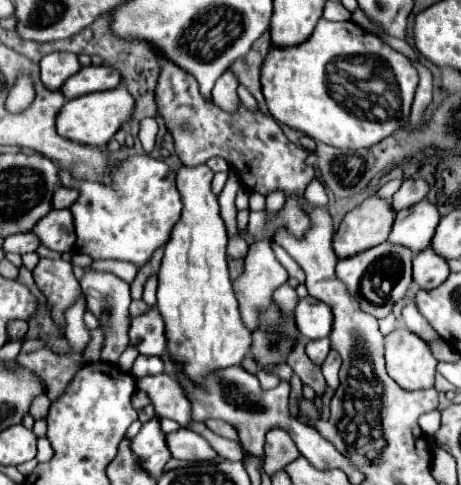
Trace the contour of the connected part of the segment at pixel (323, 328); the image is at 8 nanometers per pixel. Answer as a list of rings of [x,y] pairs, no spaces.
[[[307,295],[305,299],[299,299],[295,307],[295,321],[297,321],[299,333],[305,339],[321,339],[321,337],[329,337],[331,333],[333,313],[329,305]]]

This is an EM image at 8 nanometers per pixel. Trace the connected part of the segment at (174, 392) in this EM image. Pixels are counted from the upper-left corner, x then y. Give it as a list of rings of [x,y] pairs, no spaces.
[[[165,373],[141,377],[137,379],[137,387],[151,397],[151,403],[159,417],[173,419],[181,427],[187,427],[191,421],[191,403],[183,395],[175,377],[169,377]]]

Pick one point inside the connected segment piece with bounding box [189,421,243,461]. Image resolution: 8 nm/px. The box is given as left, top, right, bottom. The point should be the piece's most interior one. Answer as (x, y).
(227, 449)

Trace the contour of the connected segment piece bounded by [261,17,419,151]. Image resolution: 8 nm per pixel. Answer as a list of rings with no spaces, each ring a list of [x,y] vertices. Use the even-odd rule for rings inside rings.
[[[319,19],[313,35],[297,45],[297,47],[287,47],[287,49],[269,49],[269,55],[263,63],[261,69],[261,85],[263,85],[263,95],[267,101],[267,107],[279,123],[285,123],[315,141],[321,141],[331,147],[339,149],[365,149],[377,145],[377,141],[383,141],[385,137],[393,135],[397,127],[401,127],[409,119],[413,95],[419,83],[417,69],[411,65],[411,61],[391,49],[385,41],[381,41],[377,35],[365,33],[359,25],[353,21],[327,21]],[[355,55],[375,55],[385,59],[393,75],[397,75],[399,83],[399,95],[401,95],[401,119],[389,119],[389,121],[367,121],[359,119],[347,109],[343,109],[331,95],[329,95],[329,85],[327,85],[327,75],[325,75],[325,65],[333,61],[333,57],[355,57]]]

